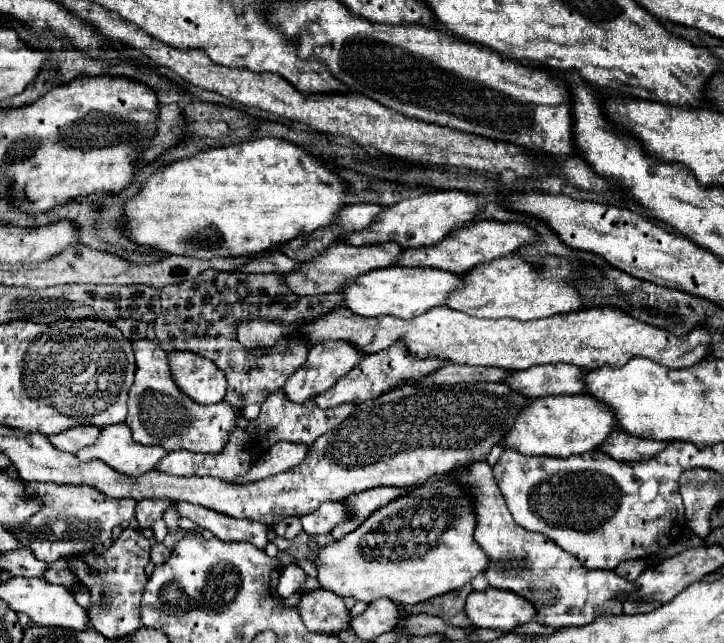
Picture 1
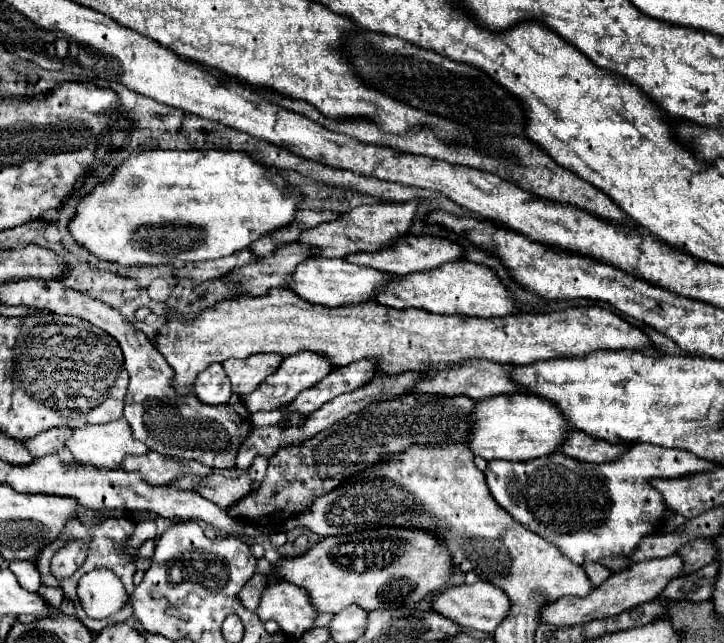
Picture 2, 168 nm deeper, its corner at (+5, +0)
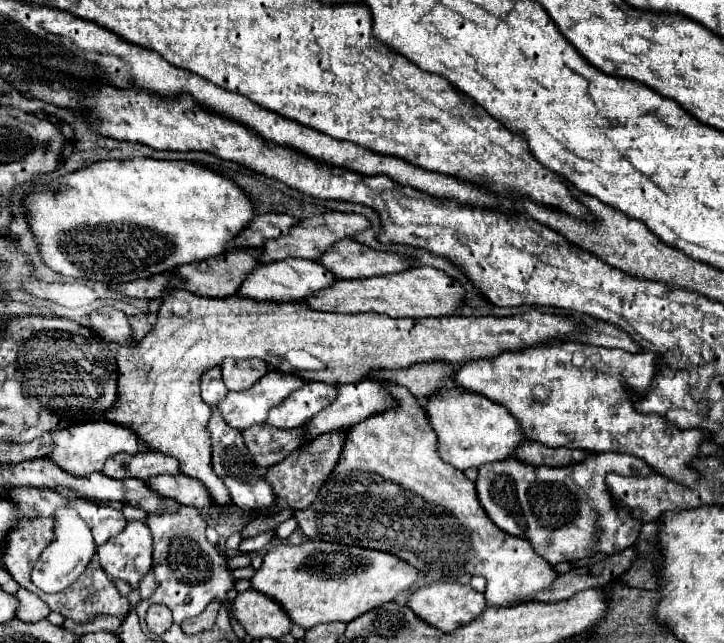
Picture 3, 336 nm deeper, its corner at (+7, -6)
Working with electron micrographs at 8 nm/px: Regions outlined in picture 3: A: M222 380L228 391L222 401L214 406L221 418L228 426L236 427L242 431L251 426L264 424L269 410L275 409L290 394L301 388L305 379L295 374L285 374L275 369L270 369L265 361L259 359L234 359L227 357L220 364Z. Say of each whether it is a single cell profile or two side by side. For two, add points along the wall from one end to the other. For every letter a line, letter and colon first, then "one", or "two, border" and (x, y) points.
A: two, border (270, 370), (245, 389), (228, 391)

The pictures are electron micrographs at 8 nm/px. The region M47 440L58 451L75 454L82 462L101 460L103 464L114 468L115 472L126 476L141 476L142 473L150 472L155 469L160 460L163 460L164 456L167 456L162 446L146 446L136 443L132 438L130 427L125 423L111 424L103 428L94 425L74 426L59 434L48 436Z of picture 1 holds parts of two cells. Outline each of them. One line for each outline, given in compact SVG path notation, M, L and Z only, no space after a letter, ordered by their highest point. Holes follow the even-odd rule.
M118 423L101 428L94 444L78 450L76 456L82 462L101 460L103 464L108 464L110 468L114 468L115 472L120 472L122 475L141 476L142 473L154 470L160 460L167 456L167 452L162 446L146 446L136 443L132 438L130 427L125 423Z
M94 425L74 426L74 428L63 430L59 434L48 436L47 440L58 451L76 455L76 452L81 448L94 444L100 430L100 427L95 427Z

